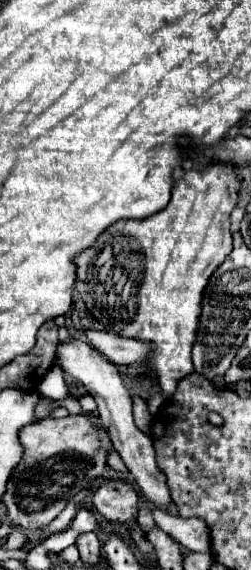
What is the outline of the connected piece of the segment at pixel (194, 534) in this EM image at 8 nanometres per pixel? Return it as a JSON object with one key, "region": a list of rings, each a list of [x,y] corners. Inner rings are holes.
{"region":[[[156,507],[152,509],[152,515],[154,515],[156,525],[162,531],[166,531],[170,537],[174,537],[188,551],[198,551],[198,553],[210,551],[210,533],[202,519],[174,517]]]}

